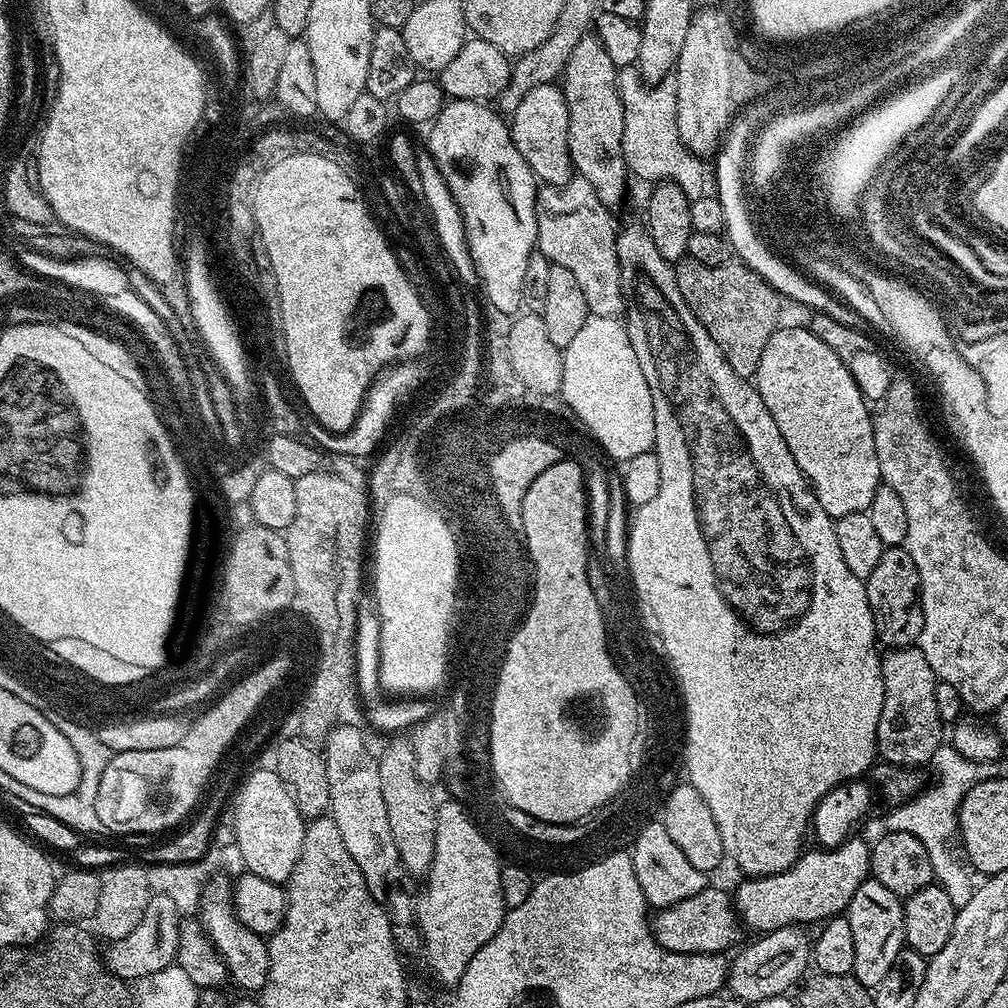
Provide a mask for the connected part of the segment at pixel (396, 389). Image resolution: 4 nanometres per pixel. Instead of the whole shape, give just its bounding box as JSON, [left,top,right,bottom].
[318,358,434,456]

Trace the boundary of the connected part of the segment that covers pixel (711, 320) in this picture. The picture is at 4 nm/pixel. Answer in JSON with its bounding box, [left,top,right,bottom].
[675,258,782,380]

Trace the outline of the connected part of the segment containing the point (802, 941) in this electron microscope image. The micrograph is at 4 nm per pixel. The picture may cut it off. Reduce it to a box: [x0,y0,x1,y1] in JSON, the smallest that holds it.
[727,924,812,1006]

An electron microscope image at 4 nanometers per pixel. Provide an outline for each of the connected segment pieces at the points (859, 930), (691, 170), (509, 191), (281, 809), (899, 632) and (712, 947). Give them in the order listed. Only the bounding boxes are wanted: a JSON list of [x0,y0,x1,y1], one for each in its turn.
[[846,879,906,989],[616,66,710,201],[427,99,537,318],[234,766,306,885],[864,546,924,649],[651,886,742,954]]

